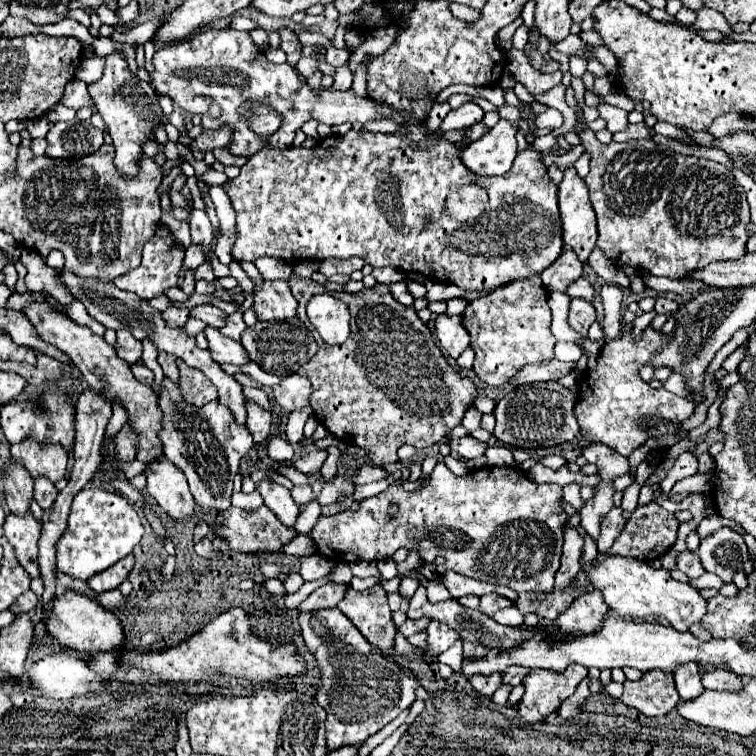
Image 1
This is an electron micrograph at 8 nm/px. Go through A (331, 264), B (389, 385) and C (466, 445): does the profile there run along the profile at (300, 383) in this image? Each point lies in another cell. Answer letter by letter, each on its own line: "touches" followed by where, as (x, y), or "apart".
A: apart
B: touches (309, 382)
C: apart

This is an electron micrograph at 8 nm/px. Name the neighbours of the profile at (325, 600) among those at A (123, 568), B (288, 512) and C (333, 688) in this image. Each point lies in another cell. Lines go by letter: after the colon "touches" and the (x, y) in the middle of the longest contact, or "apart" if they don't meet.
A: apart
B: apart
C: touches (318, 609)

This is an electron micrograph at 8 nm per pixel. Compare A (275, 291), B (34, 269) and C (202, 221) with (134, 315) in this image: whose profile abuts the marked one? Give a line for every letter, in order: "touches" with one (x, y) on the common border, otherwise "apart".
A: apart
B: touches (64, 285)
C: apart

